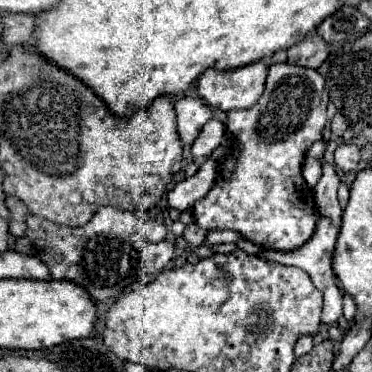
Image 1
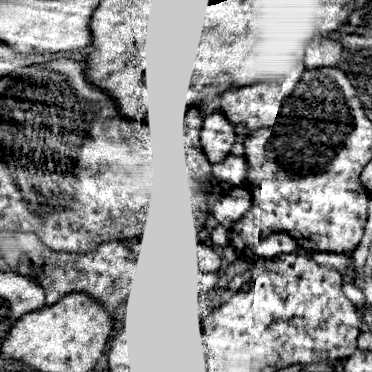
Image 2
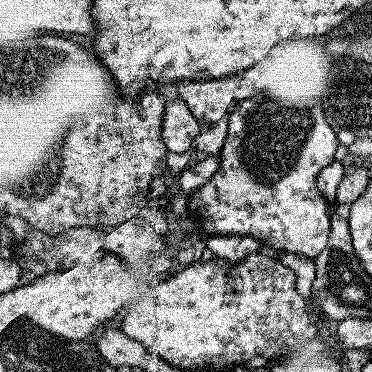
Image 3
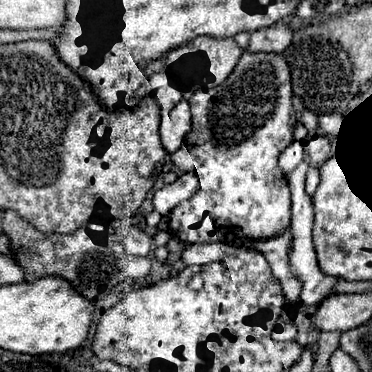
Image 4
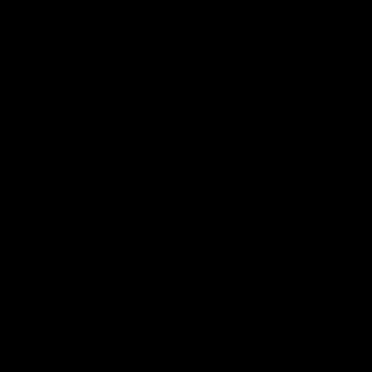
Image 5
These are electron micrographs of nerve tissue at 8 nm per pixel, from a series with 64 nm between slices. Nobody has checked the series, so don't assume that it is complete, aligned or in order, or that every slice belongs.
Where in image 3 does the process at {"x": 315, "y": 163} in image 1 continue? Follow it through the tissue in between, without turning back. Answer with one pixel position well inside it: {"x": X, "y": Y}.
{"x": 331, "y": 176}

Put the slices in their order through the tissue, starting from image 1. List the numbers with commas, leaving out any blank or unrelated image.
1, 4, 2, 3

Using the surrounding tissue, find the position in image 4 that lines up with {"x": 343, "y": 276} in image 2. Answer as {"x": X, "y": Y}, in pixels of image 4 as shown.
{"x": 267, "y": 266}

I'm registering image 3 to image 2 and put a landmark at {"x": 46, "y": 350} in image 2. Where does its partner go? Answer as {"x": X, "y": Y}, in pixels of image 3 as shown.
{"x": 44, "y": 308}

